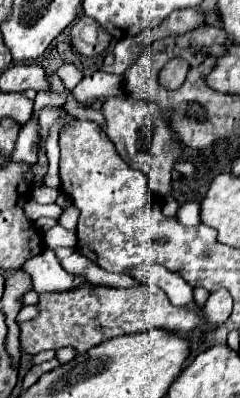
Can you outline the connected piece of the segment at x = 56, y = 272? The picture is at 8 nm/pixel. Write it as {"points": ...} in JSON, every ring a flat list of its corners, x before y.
{"points":[[45,249,37,257,29,259,29,263,25,263,25,271,31,275,33,289,37,293,45,293,45,291,69,291,69,289,77,287,81,281,85,281,79,275,67,273,61,267,59,259,55,257,55,253,51,249]]}

